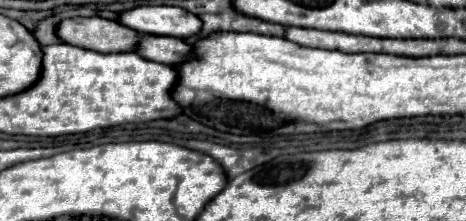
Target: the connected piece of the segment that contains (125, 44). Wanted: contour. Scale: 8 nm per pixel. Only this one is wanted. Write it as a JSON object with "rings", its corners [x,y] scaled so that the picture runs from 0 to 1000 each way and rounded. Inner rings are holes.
{"rings":[[[150,81],[124,118],[124,163],[155,199],[219,244],[288,235],[300,190],[300,154],[283,127],[223,81]]]}

